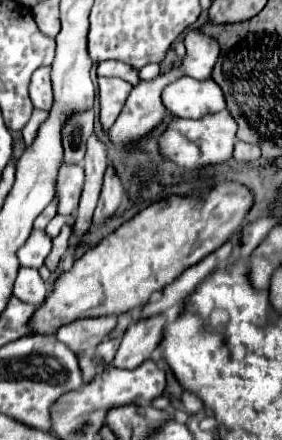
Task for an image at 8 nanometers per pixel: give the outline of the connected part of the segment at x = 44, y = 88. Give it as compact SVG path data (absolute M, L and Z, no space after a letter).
M41 67L33 73L31 77L31 85L29 85L29 95L31 101L37 109L45 109L49 111L49 107L53 105L53 91L51 91L51 81L49 81L49 67Z

